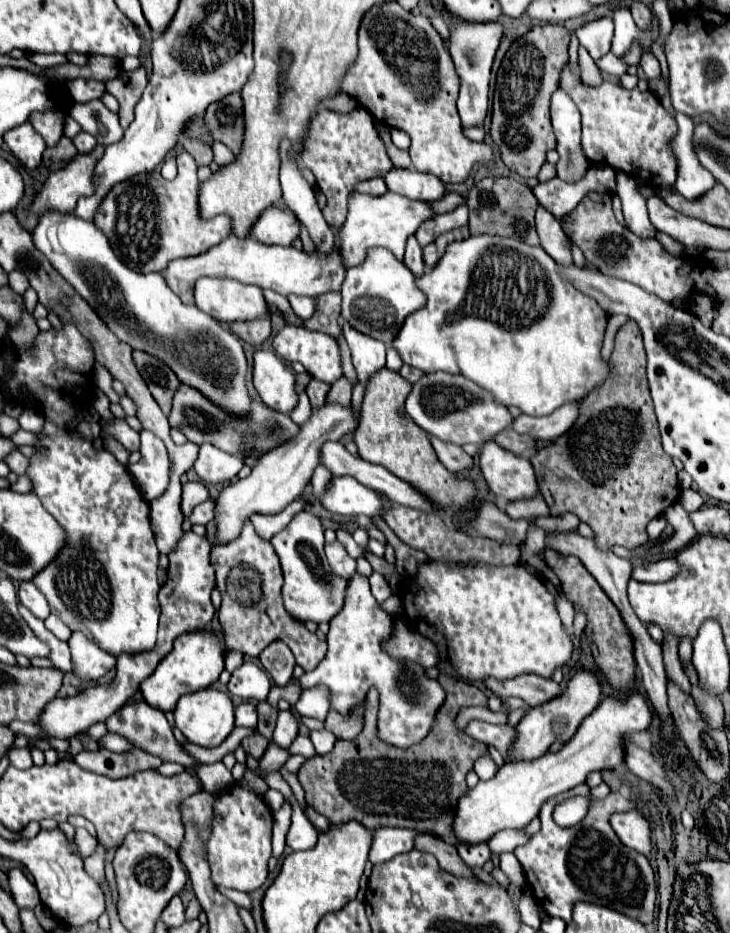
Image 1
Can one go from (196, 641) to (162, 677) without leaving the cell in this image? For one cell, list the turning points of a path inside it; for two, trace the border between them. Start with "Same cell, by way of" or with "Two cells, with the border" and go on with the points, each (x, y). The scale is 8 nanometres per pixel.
Same cell, by way of (182, 669), (166, 674)

